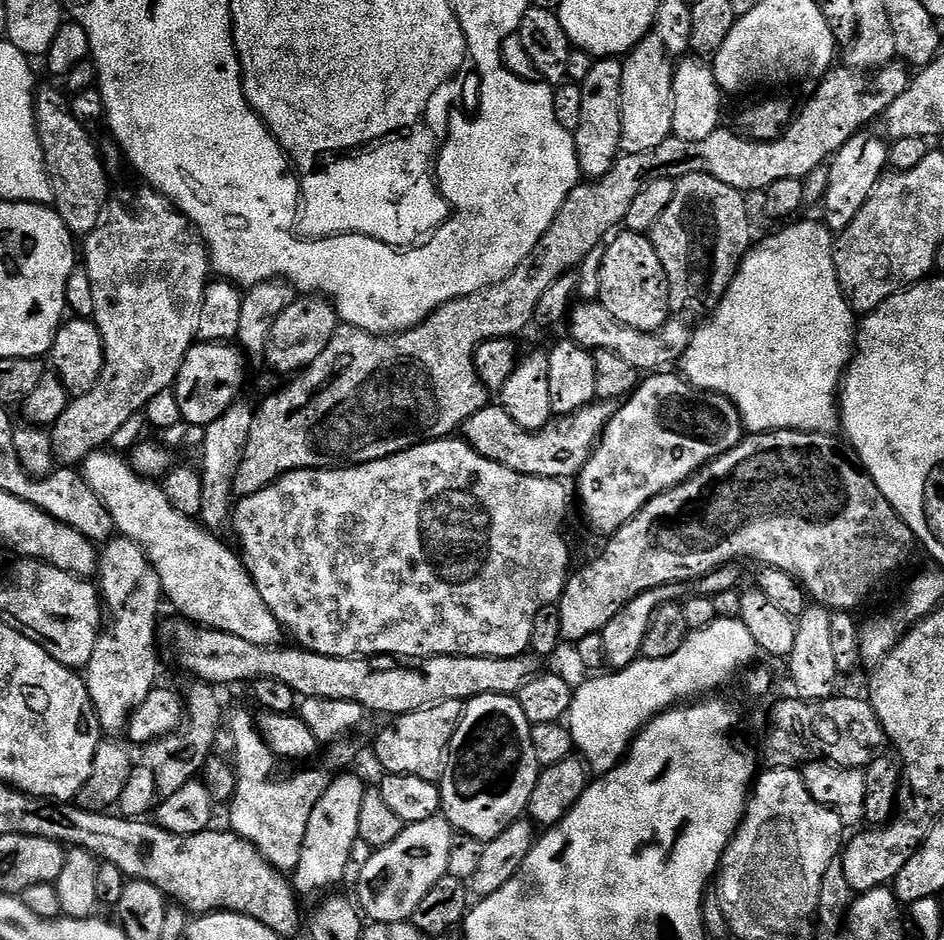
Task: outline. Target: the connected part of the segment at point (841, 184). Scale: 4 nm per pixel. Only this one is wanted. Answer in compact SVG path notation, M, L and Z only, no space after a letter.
M861 134L850 138L850 142L846 142L846 146L842 146L842 150L838 150L827 165L828 185L822 201L822 222L834 234L844 232L846 226L850 226L854 218L858 218L858 210L866 206L874 186L888 168L888 144L879 135L867 135Z

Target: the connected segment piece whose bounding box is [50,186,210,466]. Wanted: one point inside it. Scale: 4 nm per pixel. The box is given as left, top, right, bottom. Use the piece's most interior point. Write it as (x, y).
(149, 267)

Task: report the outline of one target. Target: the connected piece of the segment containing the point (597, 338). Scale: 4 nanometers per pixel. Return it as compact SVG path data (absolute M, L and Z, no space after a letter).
M580 302L571 309L566 329L575 344L589 350L618 354L618 358L630 362L630 366L634 366L637 372L655 374L679 365L682 354L686 354L686 346L690 346L694 331L693 325L687 323L691 324L684 318L670 318L657 332L643 332L618 322L618 318L614 318L614 314L610 314L610 310L598 302Z

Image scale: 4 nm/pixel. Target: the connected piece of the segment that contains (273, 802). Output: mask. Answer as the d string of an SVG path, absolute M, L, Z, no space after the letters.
M244 708L238 709L232 716L232 744L236 747L236 793L230 802L231 831L255 845L280 872L295 873L302 858L310 814L314 814L318 798L326 794L329 777L323 771L296 772L279 780L276 777L278 757L265 742L257 717L252 717Z

